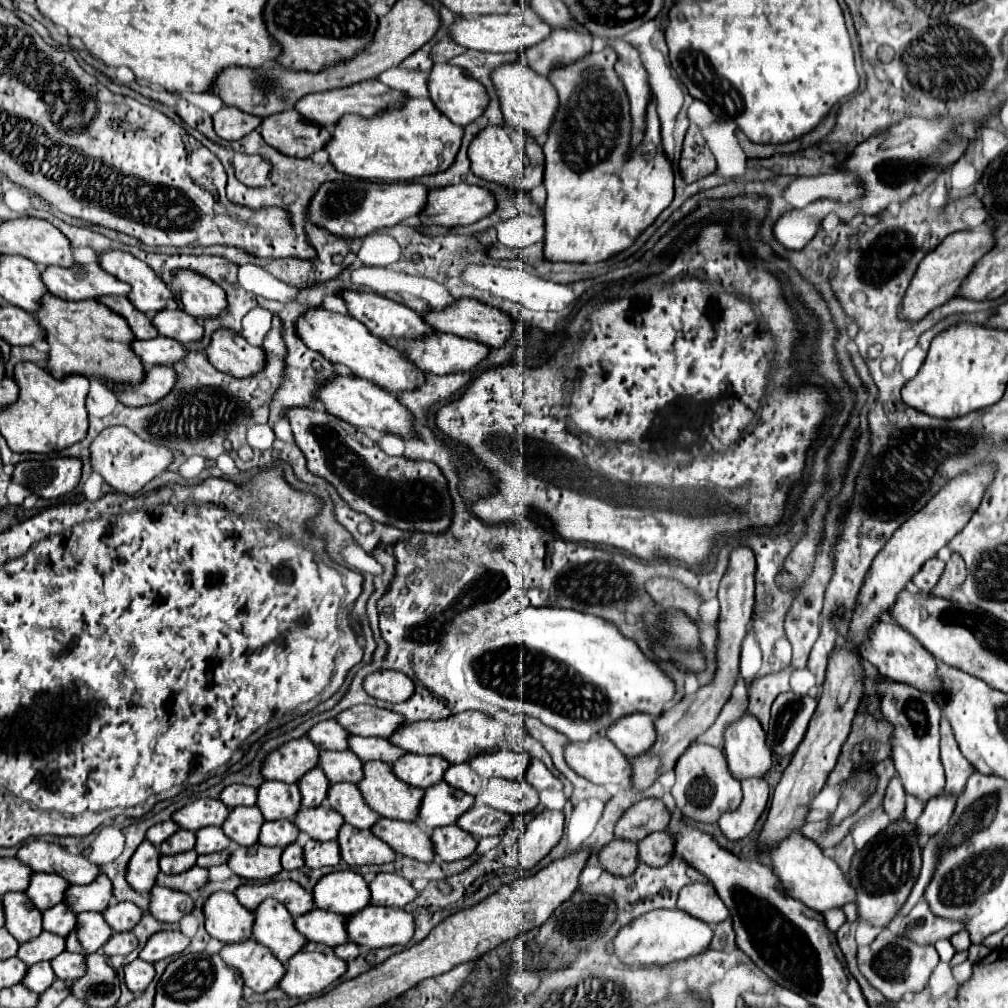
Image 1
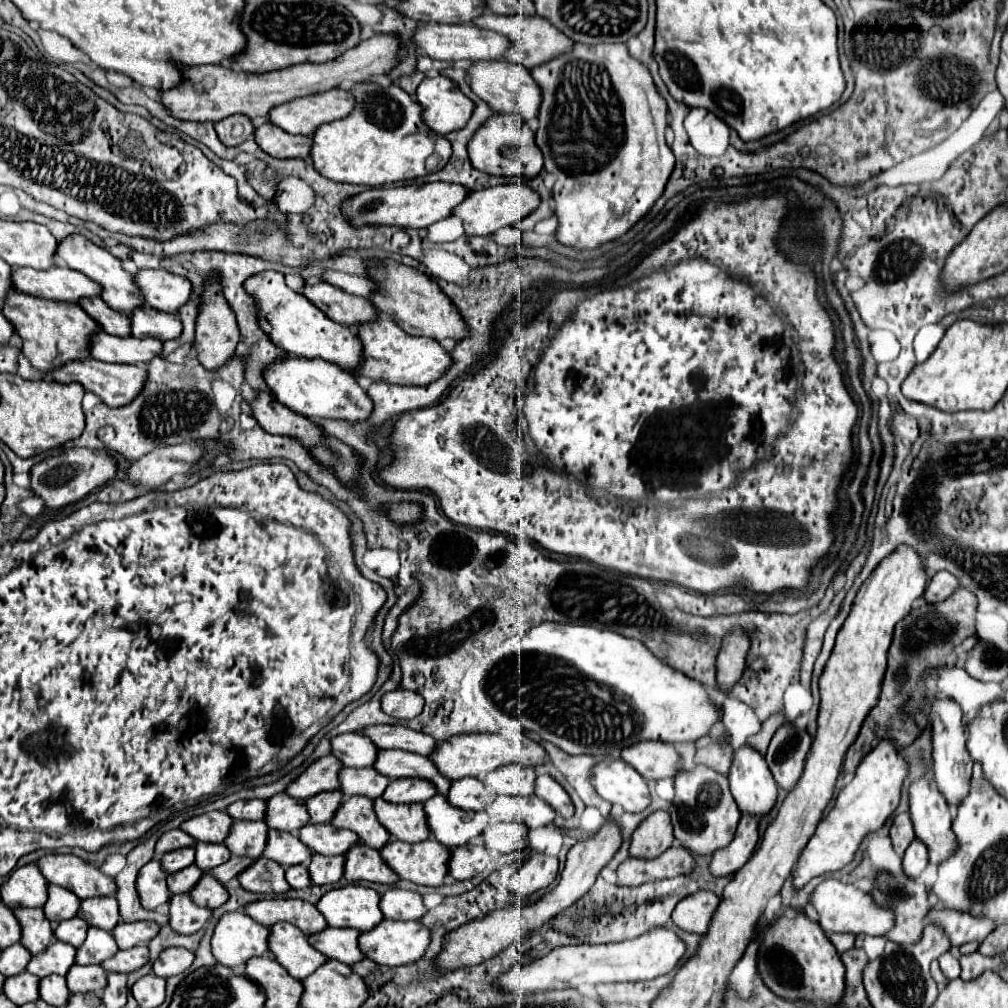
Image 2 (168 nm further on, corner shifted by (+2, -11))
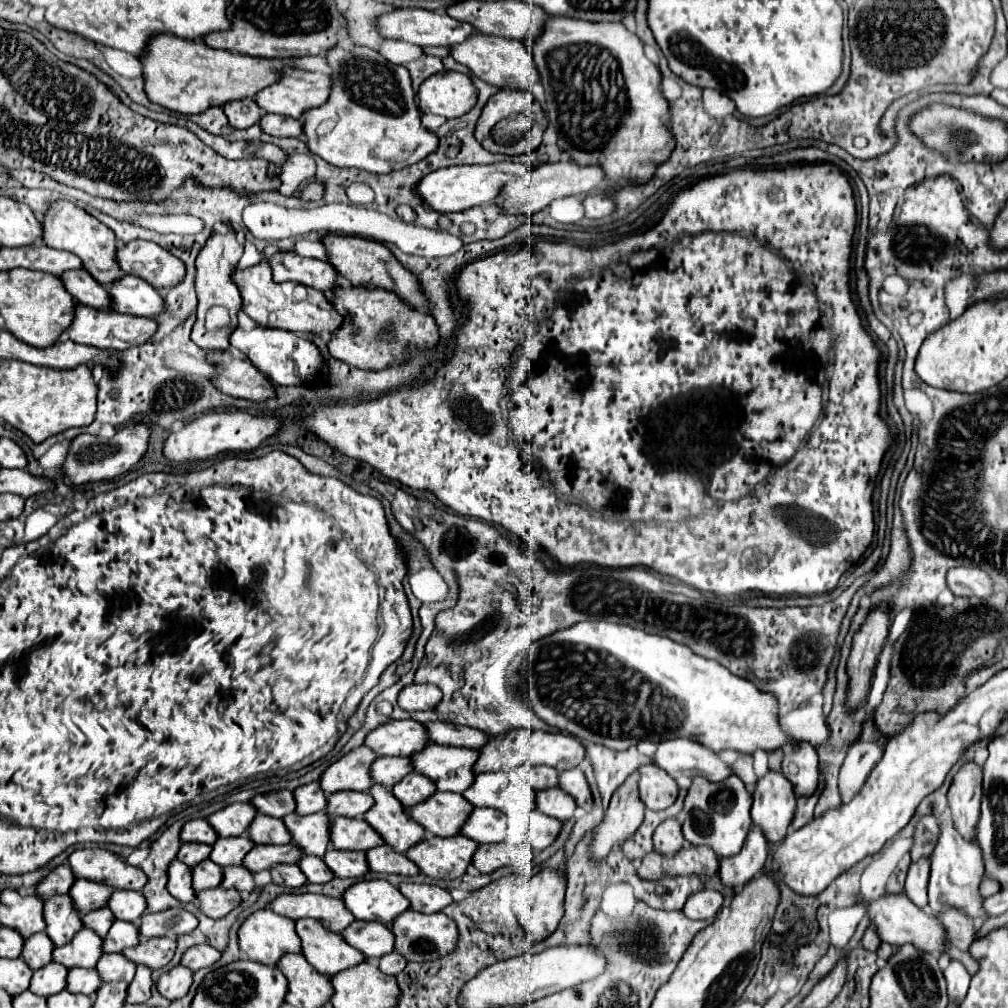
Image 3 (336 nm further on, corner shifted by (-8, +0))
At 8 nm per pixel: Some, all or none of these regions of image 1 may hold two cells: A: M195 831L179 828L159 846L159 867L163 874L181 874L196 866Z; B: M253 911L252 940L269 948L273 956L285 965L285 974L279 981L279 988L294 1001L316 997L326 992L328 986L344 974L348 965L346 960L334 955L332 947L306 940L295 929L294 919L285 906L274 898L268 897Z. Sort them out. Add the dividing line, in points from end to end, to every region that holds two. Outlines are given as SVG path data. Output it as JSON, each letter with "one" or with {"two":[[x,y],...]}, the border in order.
{"A":{"two":[[193,849],[176,853],[160,855]]},"B":{"two":[[308,941],[291,955],[284,964]]}}

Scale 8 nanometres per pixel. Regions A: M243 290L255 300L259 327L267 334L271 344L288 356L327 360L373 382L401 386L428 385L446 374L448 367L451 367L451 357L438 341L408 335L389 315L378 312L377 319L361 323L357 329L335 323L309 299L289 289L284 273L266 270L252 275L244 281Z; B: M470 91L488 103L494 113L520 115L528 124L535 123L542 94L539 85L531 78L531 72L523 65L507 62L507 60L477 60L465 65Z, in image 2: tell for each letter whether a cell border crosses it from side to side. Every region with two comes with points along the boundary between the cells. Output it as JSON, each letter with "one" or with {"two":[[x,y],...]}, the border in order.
{"A":{"two":[[355,329],[355,334],[361,346],[362,359],[353,369],[354,371]]},"B":"one"}

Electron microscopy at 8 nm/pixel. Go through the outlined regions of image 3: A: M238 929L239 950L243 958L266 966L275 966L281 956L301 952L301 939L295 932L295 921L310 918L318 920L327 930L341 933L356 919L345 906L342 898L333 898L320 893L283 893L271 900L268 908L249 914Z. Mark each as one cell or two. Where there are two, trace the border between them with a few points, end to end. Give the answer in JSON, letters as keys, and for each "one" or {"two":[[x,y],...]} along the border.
{"A":{"two":[[268,908],[281,915],[294,921]]}}

